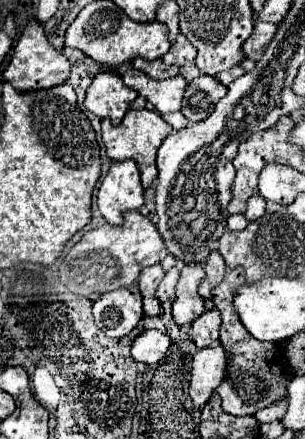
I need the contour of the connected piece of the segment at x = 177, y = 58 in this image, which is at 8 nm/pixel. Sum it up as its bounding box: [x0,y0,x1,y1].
[163,34,197,66]

